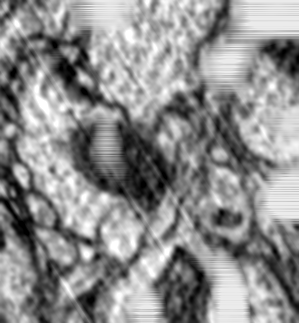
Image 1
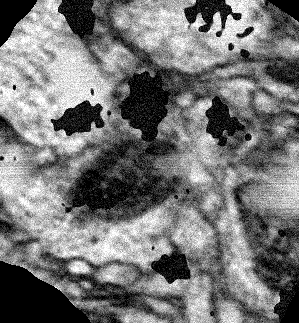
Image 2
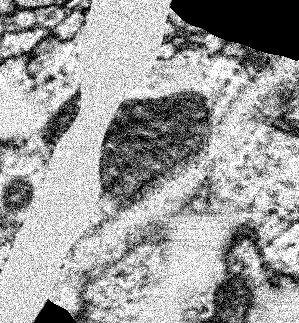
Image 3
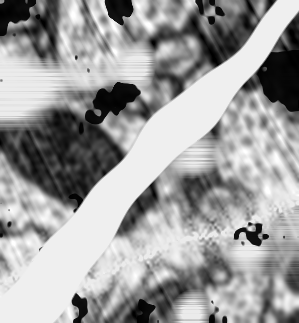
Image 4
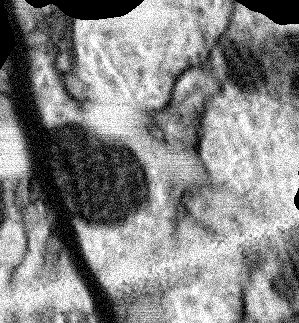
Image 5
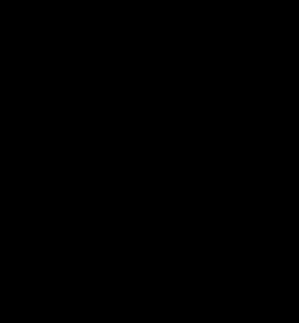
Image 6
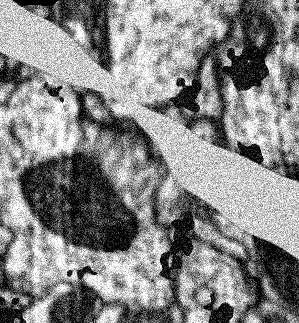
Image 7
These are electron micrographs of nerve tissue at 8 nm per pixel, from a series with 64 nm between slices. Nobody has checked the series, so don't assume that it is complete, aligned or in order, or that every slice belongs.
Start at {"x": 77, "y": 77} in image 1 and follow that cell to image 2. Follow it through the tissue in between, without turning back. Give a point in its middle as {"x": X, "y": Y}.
{"x": 46, "y": 156}

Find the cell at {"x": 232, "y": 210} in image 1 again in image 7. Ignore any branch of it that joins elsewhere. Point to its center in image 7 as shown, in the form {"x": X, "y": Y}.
{"x": 81, "y": 222}

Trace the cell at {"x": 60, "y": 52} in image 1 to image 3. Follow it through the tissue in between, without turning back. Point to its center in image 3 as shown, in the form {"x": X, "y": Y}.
{"x": 271, "y": 108}

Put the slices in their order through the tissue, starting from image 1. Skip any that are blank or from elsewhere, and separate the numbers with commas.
1, 2, 3, 4, 5, 7

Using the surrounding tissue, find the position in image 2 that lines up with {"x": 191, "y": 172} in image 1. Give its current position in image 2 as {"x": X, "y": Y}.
{"x": 181, "y": 132}

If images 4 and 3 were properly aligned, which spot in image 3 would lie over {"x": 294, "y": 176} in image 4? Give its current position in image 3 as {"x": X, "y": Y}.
{"x": 136, "y": 315}

